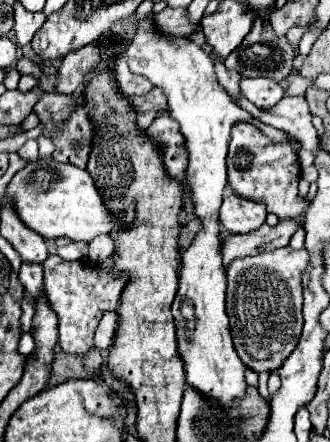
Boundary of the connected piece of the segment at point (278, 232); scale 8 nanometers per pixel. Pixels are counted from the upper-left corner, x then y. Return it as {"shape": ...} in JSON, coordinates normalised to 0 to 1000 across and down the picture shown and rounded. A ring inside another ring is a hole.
{"shape":[[[858,498],[839,511],[809,511],[797,507],[791,516],[748,525],[748,529],[694,529],[670,543],[670,579],[676,579],[676,602],[688,606],[694,593],[742,579],[773,579],[785,570],[809,566],[839,566],[876,552],[876,538],[894,529],[894,520],[912,507],[894,498]]]}

